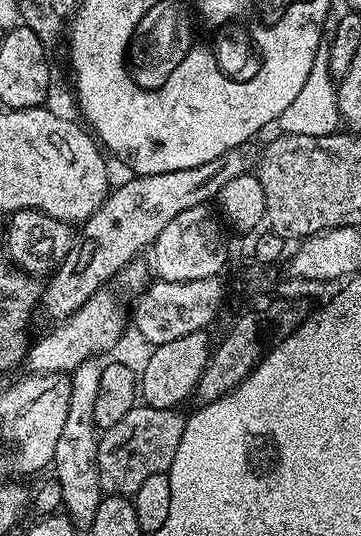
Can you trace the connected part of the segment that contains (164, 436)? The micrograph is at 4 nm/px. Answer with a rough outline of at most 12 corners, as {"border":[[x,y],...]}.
{"border":[[138,404],[97,447],[112,493],[169,471],[186,415]]}

